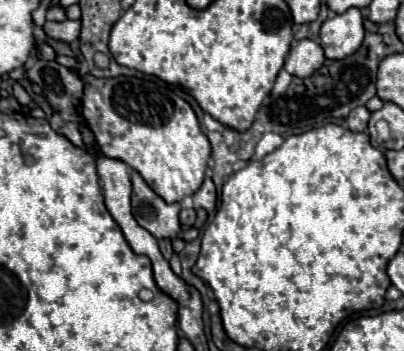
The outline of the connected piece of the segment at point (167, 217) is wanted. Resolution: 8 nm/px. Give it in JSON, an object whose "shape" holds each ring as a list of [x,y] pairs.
{"shape":[[[132,173],[134,219],[156,239],[176,239],[180,233],[180,203],[164,203],[138,173]]]}

